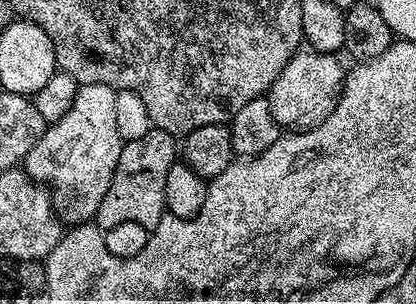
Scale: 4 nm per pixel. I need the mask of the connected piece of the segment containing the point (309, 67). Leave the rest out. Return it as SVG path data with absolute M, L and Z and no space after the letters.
M302 49L287 61L283 73L269 88L267 98L278 125L283 129L308 129L322 123L336 107L347 74L333 53Z

